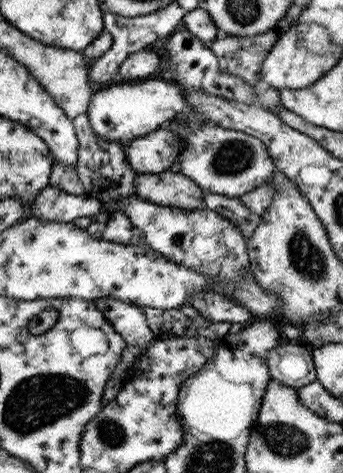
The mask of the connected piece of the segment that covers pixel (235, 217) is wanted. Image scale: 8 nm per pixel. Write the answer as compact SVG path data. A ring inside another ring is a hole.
M202 192L202 206L203 209L216 212L222 218L230 221L234 227L238 227L238 231L242 233L244 238L248 238L260 223L260 217L250 214L240 204L239 197L226 198L221 195Z

